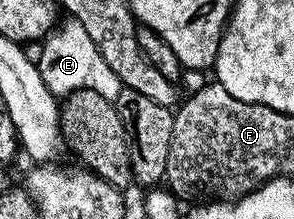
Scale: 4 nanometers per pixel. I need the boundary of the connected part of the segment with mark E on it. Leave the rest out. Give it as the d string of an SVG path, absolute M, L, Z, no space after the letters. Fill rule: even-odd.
M72 17L65 20L61 25L55 26L54 30L46 36L41 44L42 52L36 55L36 62L40 73L44 77L44 85L55 97L65 97L73 91L80 89L92 89L100 93L100 97L114 101L122 91L122 82L108 69L100 49L96 49L96 41L84 33L84 25Z

